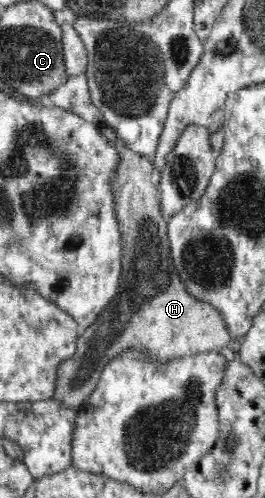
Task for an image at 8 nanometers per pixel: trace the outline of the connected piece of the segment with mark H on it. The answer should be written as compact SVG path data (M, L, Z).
M105 122L97 124L97 129L118 153L118 163L108 185L120 230L122 273L117 297L97 323L80 333L77 353L57 372L59 378L53 399L78 408L84 408L97 386L101 369L121 350L140 348L150 352L155 360L167 362L175 356L221 351L232 340L224 313L212 302L204 302L190 294L181 273L175 268L167 219L157 202L159 188L152 183L149 156L127 147L117 131Z

